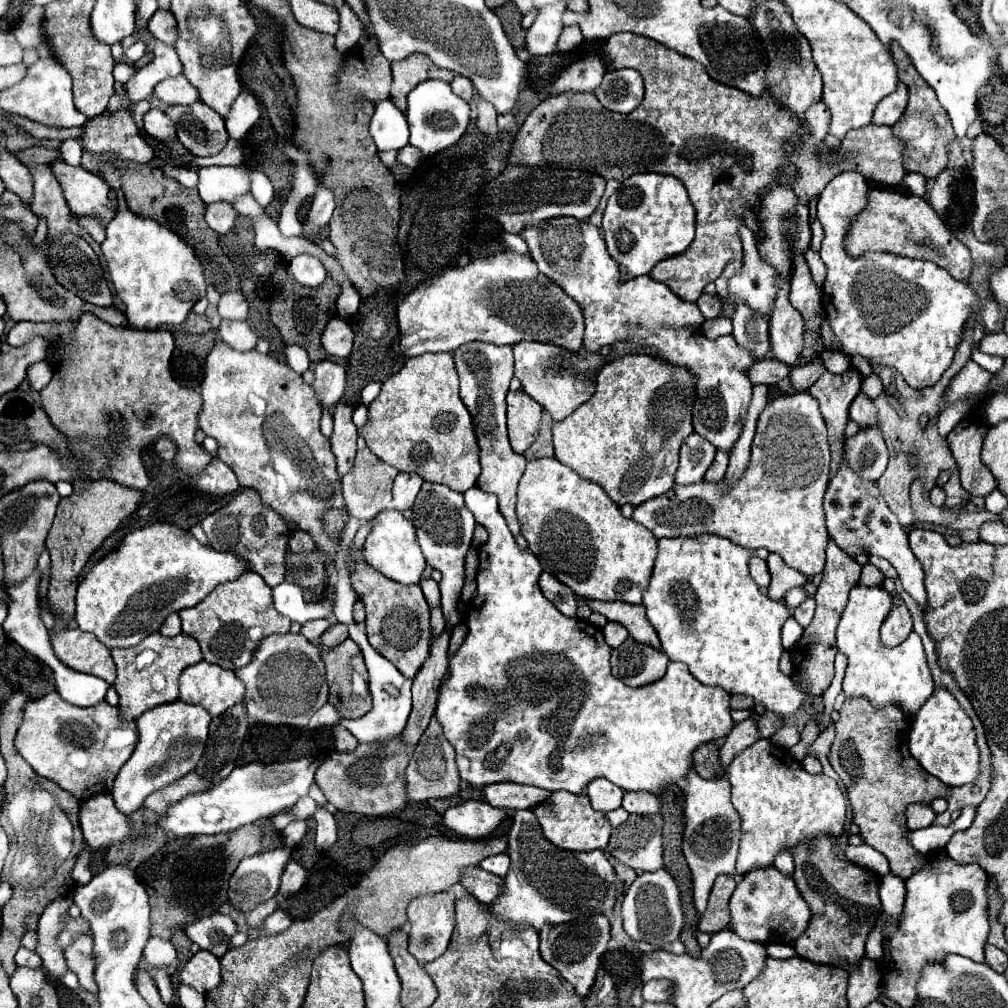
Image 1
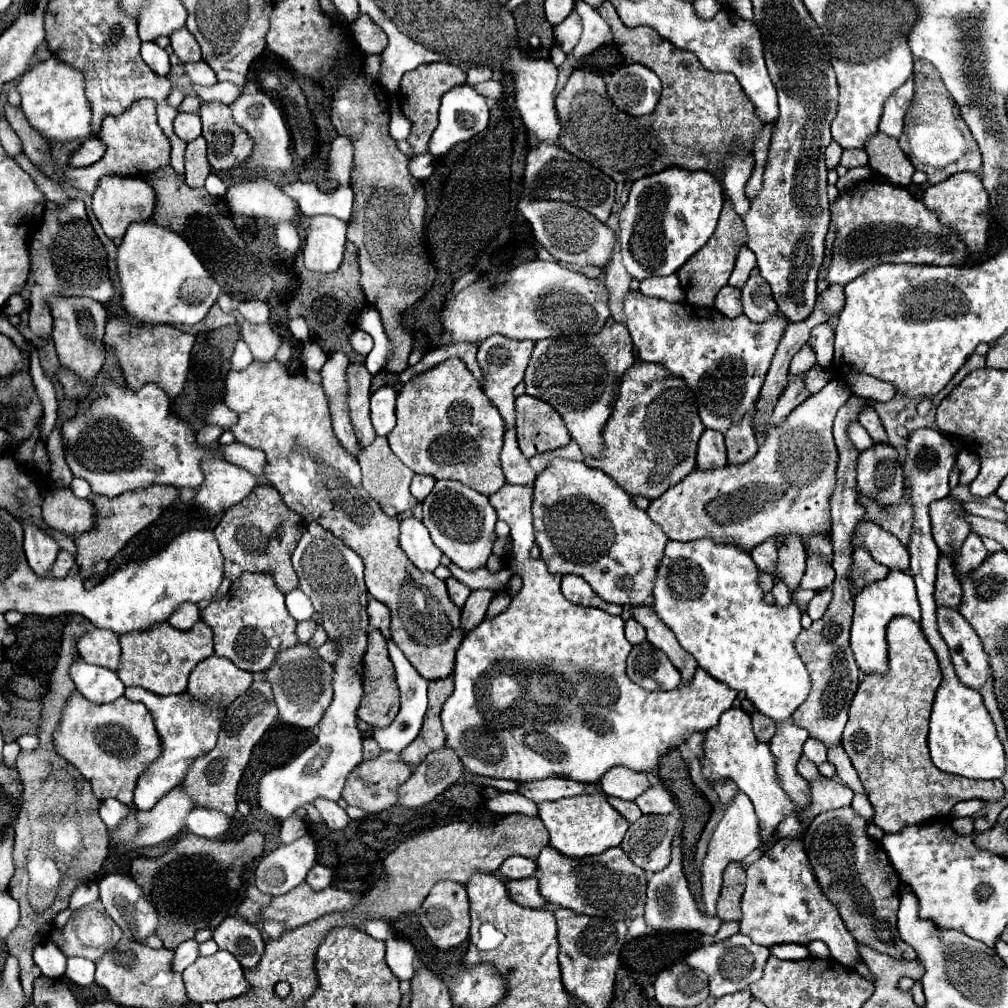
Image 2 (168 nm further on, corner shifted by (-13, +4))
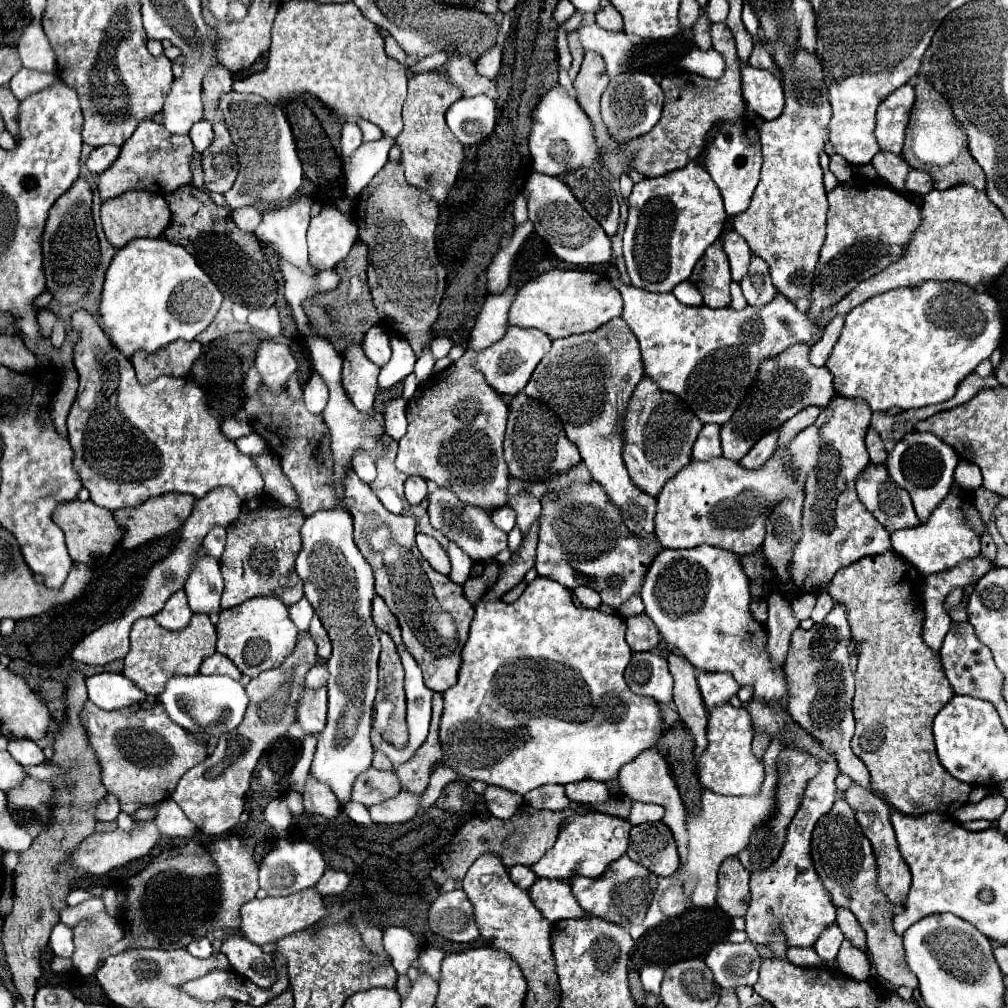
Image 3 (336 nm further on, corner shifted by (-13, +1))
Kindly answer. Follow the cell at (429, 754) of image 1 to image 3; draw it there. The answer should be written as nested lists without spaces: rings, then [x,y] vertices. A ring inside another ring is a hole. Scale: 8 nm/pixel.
[[[402,790],[392,800],[380,802],[376,806],[370,806],[368,812],[372,816],[372,822],[376,824],[396,824],[396,822],[408,822],[414,818],[414,814],[420,808],[424,794],[414,794],[408,790]]]

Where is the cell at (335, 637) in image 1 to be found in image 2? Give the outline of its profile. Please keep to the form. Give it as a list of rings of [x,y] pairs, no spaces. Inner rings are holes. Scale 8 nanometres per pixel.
[[[326,641],[322,647],[318,647],[318,655],[322,661],[332,665],[336,661],[336,645],[332,641]]]

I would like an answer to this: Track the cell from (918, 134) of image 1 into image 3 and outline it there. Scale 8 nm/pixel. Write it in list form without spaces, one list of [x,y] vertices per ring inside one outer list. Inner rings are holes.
[[[924,74],[918,76],[916,102],[910,110],[910,122],[906,128],[906,142],[902,148],[902,156],[916,170],[920,170],[920,164],[928,166],[930,170],[924,172],[932,176],[932,186],[936,190],[946,190],[956,184],[970,184],[978,190],[984,190],[984,172],[968,150],[964,126],[960,126],[960,122],[954,118],[948,100],[934,90],[934,86]]]

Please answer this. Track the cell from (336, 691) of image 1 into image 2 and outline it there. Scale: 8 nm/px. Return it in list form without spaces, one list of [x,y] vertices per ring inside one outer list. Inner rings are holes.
[[[372,629],[368,635],[368,651],[364,655],[364,697],[358,709],[358,717],[372,727],[388,727],[400,709],[400,695],[394,677],[394,665],[388,657],[386,639],[378,629]]]

